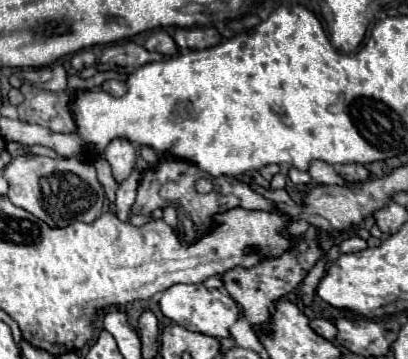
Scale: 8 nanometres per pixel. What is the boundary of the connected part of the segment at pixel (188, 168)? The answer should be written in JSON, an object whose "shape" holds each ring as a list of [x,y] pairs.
{"shape":[[[163,159],[159,161],[155,171],[143,173],[141,185],[137,189],[137,201],[131,209],[135,215],[149,215],[155,209],[165,209],[165,207],[175,207],[179,215],[179,223],[183,229],[183,239],[185,243],[195,243],[203,235],[207,235],[211,229],[215,229],[215,215],[225,213],[235,207],[243,209],[259,209],[259,211],[271,211],[277,215],[283,215],[283,211],[271,201],[253,191],[249,185],[241,183],[239,179],[233,177],[219,177],[217,179],[217,189],[215,189],[215,179],[213,179],[213,189],[209,193],[197,193],[195,181],[203,177],[203,173],[189,161],[183,159]]]}

